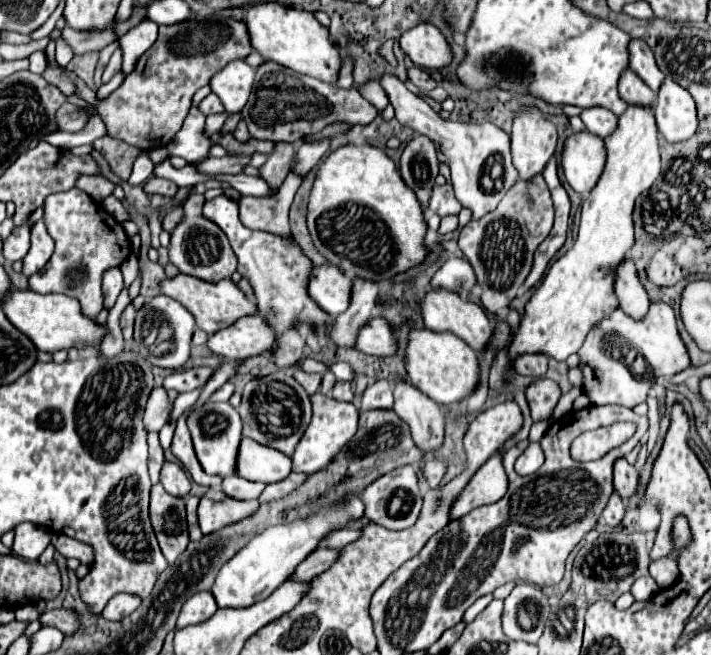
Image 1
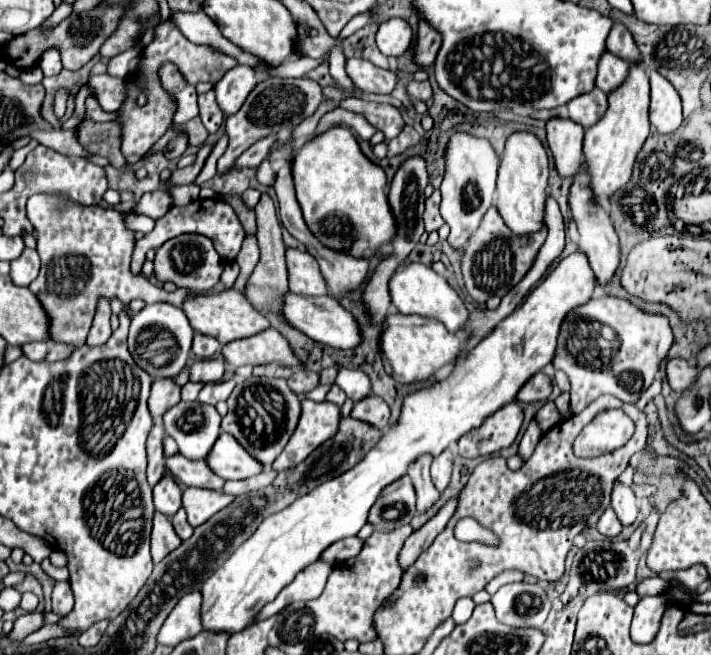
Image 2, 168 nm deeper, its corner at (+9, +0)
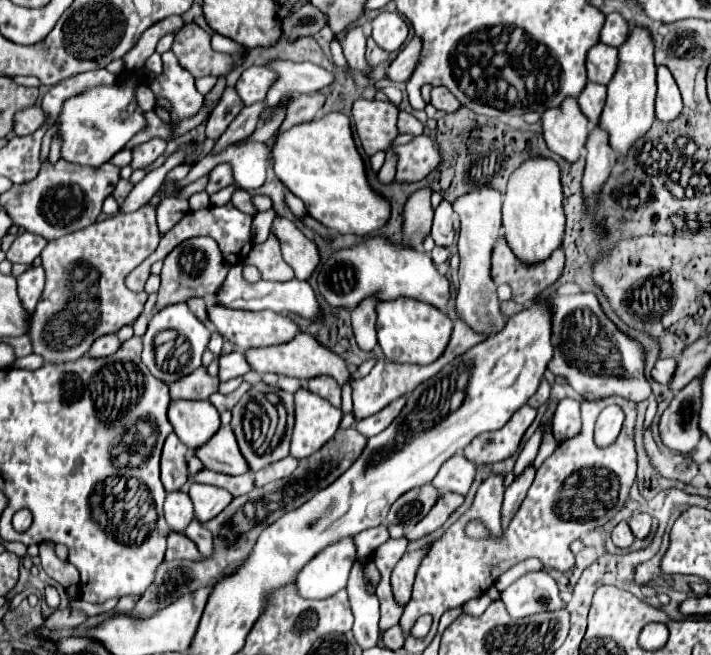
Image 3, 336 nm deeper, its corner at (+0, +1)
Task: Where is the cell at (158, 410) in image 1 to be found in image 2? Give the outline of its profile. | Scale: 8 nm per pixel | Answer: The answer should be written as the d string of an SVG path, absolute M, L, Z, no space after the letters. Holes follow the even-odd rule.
M154 379L148 399L148 409L154 419L160 419L178 401L180 401L180 387L172 379Z

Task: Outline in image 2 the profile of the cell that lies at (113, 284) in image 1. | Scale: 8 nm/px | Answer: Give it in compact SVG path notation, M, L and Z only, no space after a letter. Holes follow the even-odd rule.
M100 297L98 299L98 309L96 309L96 317L94 317L94 323L92 323L92 329L88 333L88 339L86 343L90 345L102 345L108 341L108 337L112 335L112 329L110 329L110 305L108 305L108 299L106 297Z

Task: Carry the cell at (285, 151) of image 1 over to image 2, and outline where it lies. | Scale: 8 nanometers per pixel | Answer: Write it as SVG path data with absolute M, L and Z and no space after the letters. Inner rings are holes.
M262 193L258 205L256 205L256 221L258 221L258 245L260 245L260 261L254 269L254 273L248 279L246 285L246 297L252 305L260 305L266 307L268 311L272 311L282 323L288 325L288 321L282 317L282 307L284 307L284 293L288 293L288 273L286 273L286 245L282 241L282 233L280 233L280 223L276 217L276 209L274 209L274 201L268 193Z

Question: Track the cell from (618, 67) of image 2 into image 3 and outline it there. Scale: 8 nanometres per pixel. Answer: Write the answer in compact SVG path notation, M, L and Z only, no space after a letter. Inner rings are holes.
M595 44L587 52L587 80L597 84L607 84L613 78L613 72L617 68L617 50L613 46Z

